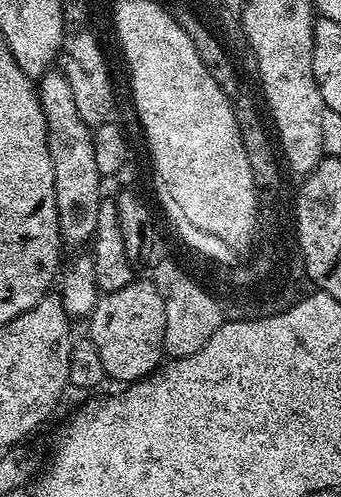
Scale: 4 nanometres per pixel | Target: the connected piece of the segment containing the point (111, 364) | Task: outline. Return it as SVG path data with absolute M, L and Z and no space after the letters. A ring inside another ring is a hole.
M135 280L111 294L102 294L88 315L88 337L96 344L107 379L129 384L147 378L164 362L164 300L152 280Z

